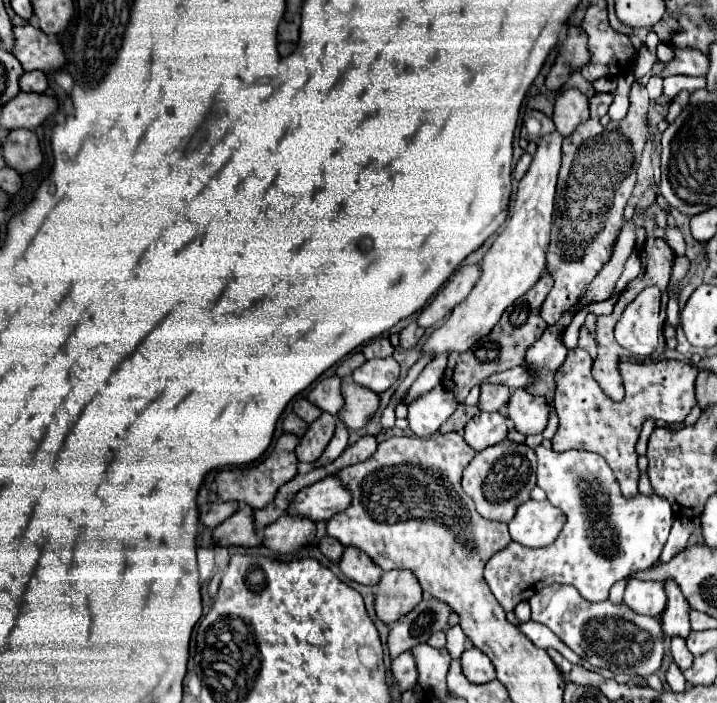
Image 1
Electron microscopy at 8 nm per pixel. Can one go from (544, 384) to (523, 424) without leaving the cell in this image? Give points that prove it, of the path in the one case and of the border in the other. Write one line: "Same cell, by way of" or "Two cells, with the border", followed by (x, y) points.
Two cells, with the border (525, 387), (525, 391), (531, 392), (531, 395), (543, 396), (543, 399), (546, 399), (547, 403), (550, 405), (549, 420), (544, 431)

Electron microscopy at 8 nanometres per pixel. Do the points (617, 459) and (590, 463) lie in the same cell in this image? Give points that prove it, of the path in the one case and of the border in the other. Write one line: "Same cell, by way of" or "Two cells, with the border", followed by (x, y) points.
Two cells, with the border (552, 449), (556, 452), (585, 450), (603, 456), (608, 466), (612, 469), (622, 494), (626, 498), (631, 499), (631, 497), (637, 496), (639, 493)

